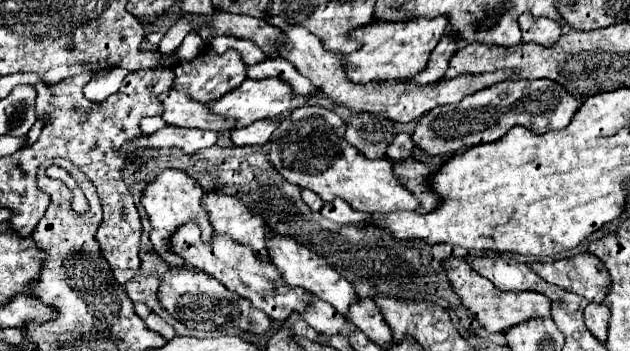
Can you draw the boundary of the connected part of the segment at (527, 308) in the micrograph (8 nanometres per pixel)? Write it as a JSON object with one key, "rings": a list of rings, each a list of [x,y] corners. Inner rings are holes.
{"rings":[[[448,257],[444,265],[446,265],[446,271],[448,271],[448,279],[452,283],[452,289],[462,299],[462,303],[468,307],[468,311],[478,319],[478,323],[482,327],[486,327],[488,331],[504,333],[506,329],[510,329],[510,327],[514,327],[522,321],[530,321],[530,319],[536,319],[536,317],[550,317],[552,303],[548,301],[548,297],[544,297],[536,291],[500,291],[488,279],[480,277],[460,257]]]}

